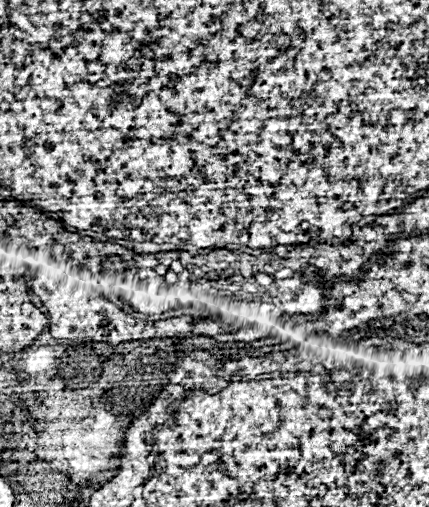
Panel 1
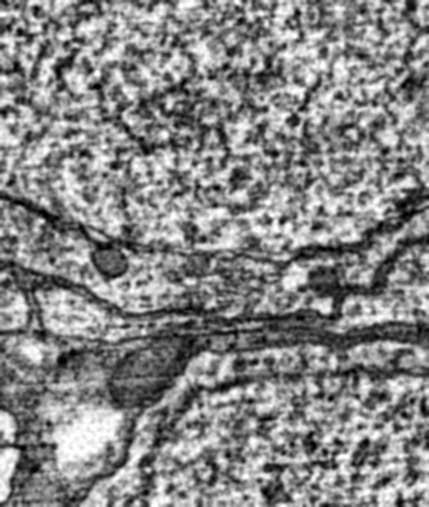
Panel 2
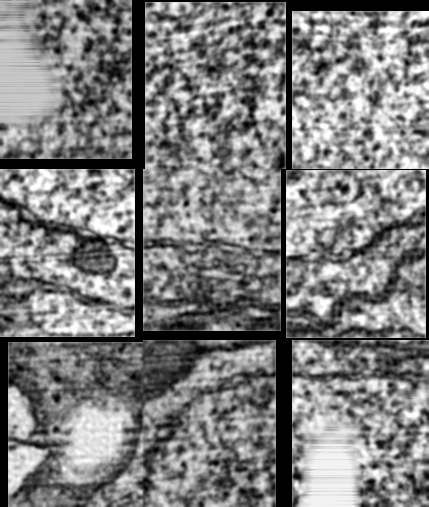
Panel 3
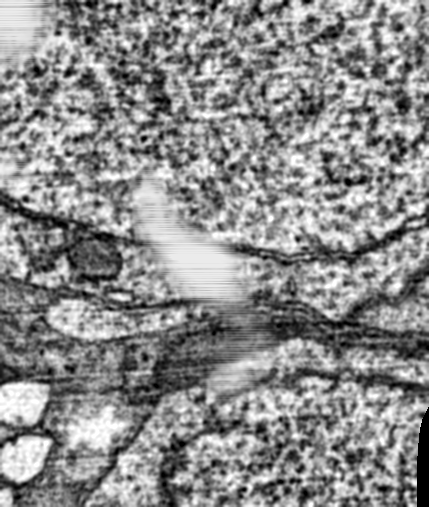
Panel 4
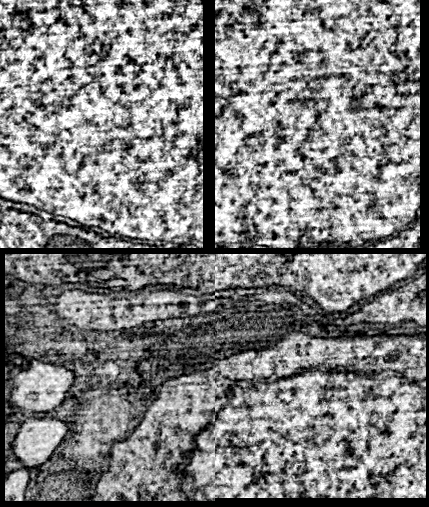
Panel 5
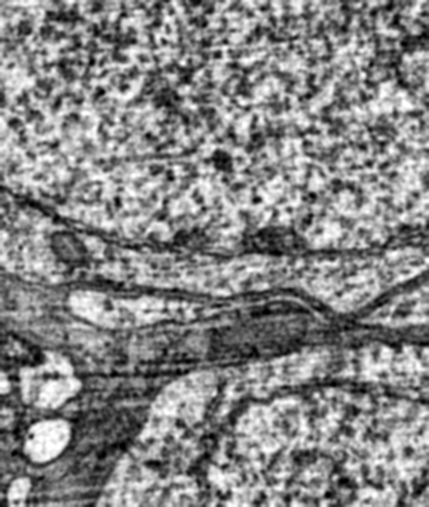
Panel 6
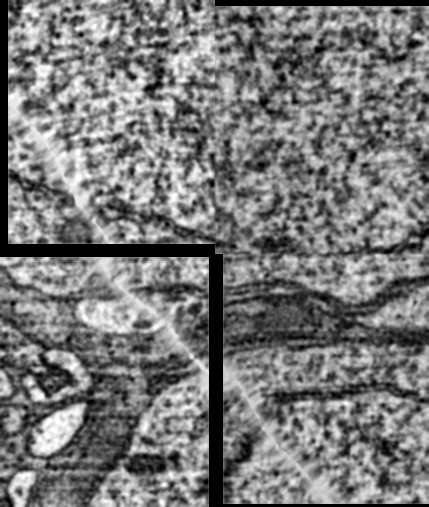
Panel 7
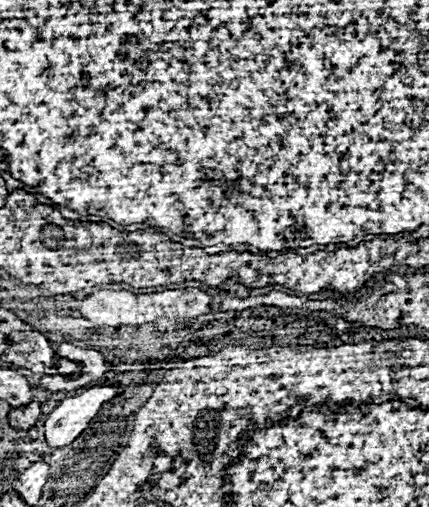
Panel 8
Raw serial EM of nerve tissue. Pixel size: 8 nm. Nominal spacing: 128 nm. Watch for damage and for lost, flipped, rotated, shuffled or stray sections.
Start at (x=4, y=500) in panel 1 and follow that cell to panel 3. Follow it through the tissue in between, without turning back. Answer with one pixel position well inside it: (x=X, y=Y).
(x=12, y=463)

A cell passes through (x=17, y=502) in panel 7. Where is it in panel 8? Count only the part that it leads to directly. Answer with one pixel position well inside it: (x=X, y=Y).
(x=30, y=486)

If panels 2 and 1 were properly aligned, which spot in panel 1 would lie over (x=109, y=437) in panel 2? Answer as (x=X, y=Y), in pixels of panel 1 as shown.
(x=115, y=438)

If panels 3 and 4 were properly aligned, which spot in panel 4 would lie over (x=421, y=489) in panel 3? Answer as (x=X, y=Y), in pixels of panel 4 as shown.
(x=405, y=489)

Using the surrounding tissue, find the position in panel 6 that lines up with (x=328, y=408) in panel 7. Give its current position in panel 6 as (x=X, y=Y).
(x=319, y=414)

